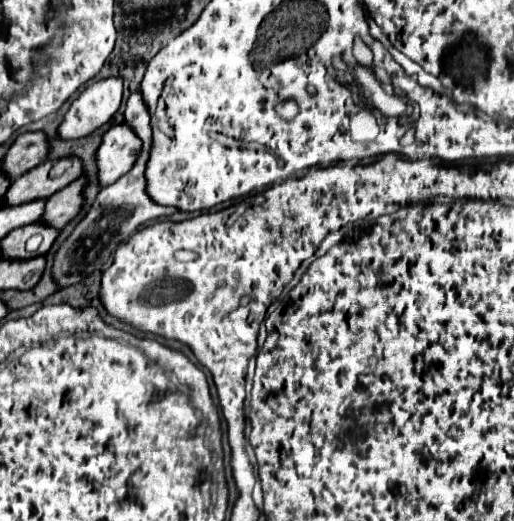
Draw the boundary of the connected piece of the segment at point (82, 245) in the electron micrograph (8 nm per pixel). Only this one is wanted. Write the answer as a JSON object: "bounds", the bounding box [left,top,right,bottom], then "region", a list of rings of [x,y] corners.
{"bounds":[52,90,176,288],"region":[[[140,90],[130,94],[126,110],[124,110],[124,118],[134,128],[134,132],[142,138],[142,142],[144,142],[142,152],[140,152],[134,168],[128,174],[124,174],[120,180],[116,180],[116,184],[110,184],[108,188],[100,190],[100,194],[94,200],[94,204],[88,210],[88,214],[74,228],[74,232],[66,238],[66,242],[58,248],[52,272],[54,272],[54,280],[58,282],[60,288],[80,282],[84,276],[92,274],[94,270],[102,270],[112,260],[116,248],[124,240],[128,240],[132,234],[136,234],[136,230],[146,226],[150,220],[156,220],[160,216],[172,216],[176,212],[176,208],[172,208],[172,206],[156,204],[146,192],[144,168],[146,168],[148,154],[150,154],[150,148],[152,148],[152,124],[150,124],[148,106],[142,100],[142,92]]]}

